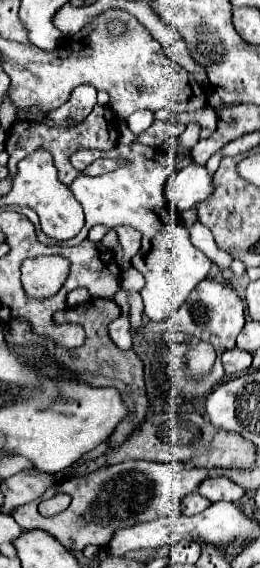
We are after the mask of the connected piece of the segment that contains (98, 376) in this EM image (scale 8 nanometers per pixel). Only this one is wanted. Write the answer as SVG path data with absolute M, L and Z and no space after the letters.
M90 299L82 305L64 309L64 321L68 323L80 323L84 325L86 331L86 343L82 345L82 349L66 349L66 347L58 347L56 351L56 359L68 369L68 371L80 371L82 381L90 383L90 385L108 385L108 387L116 387L122 395L124 395L124 403L128 407L128 415L112 433L110 437L110 449L118 447L120 441L126 441L126 437L130 437L130 433L144 421L146 415L146 407L148 407L148 399L146 399L146 389L144 389L144 371L142 371L142 361L136 357L134 351L122 351L118 349L112 339L108 337L108 323L114 321L120 315L120 309L114 301L110 299Z

